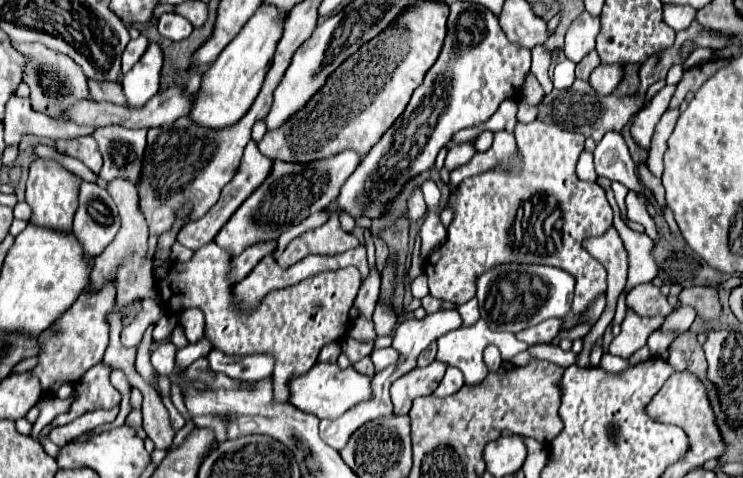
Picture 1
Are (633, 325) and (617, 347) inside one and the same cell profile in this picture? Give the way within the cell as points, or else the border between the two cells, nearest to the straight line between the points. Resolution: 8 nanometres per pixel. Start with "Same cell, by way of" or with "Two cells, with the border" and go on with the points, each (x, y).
Same cell, by way of (631, 338)

